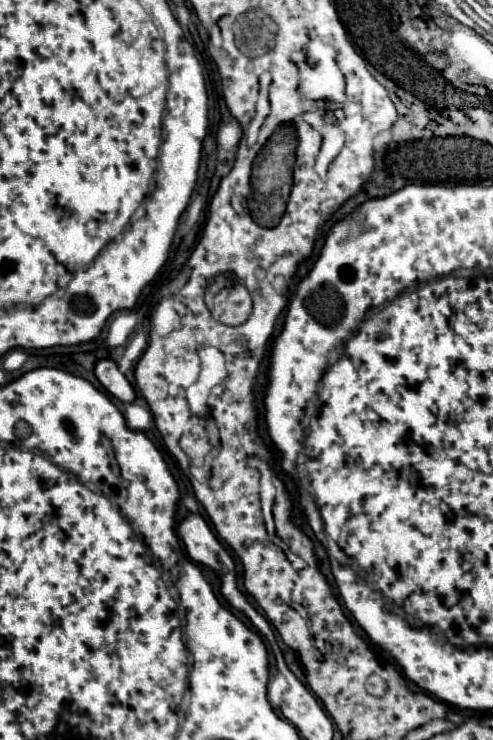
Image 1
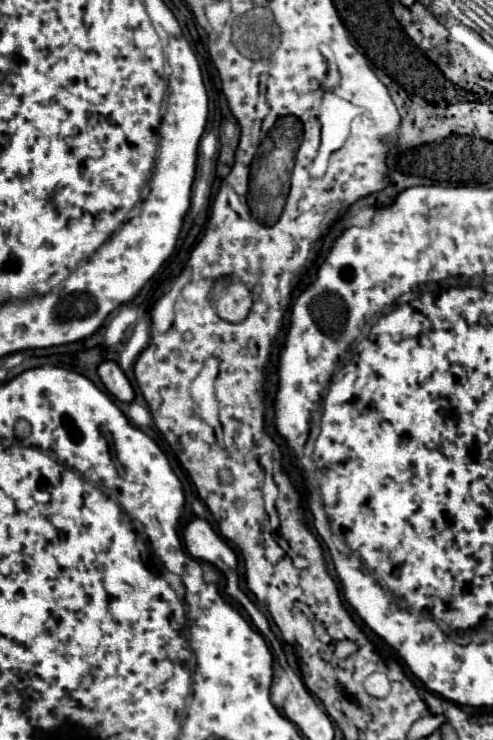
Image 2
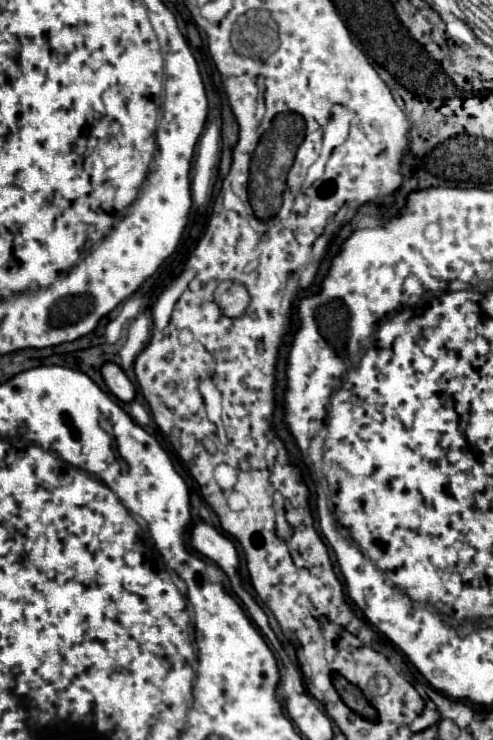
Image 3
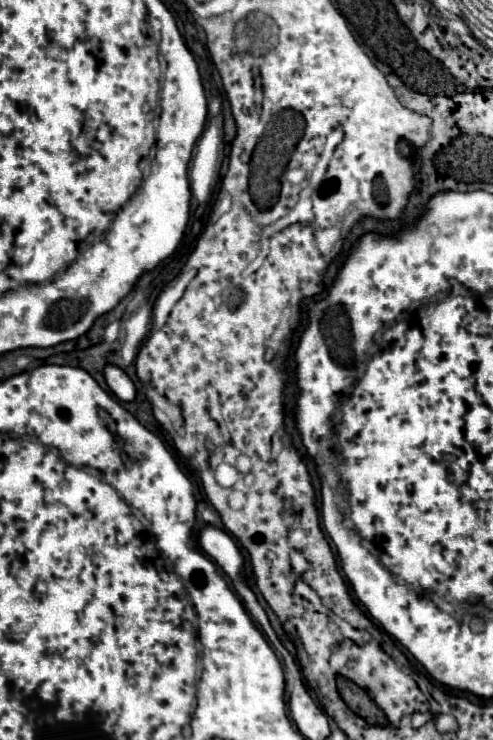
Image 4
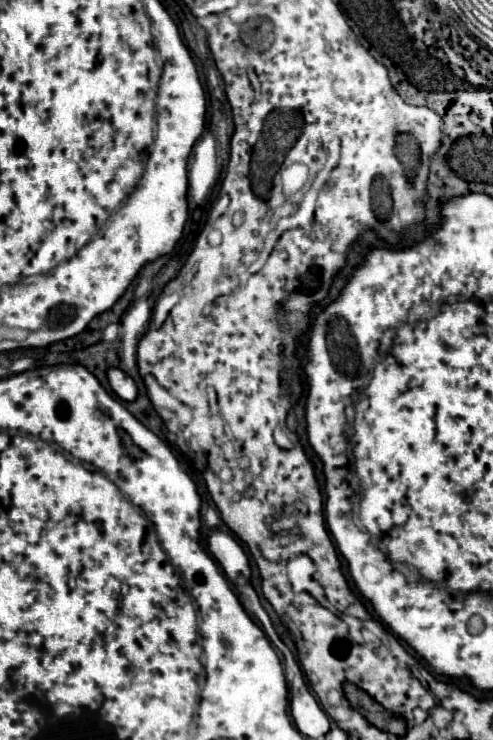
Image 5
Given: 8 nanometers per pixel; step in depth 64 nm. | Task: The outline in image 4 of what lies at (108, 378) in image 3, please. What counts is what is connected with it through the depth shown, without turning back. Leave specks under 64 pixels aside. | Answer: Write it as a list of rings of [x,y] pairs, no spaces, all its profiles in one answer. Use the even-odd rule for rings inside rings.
[[[106,366],[104,376],[106,376],[108,388],[118,396],[118,400],[122,400],[122,402],[134,400],[136,388],[134,388],[134,382],[126,376],[124,370],[120,370],[118,366]]]

